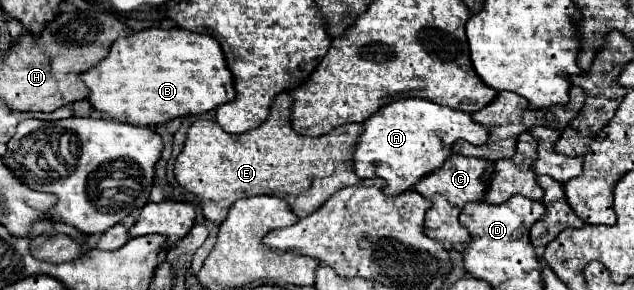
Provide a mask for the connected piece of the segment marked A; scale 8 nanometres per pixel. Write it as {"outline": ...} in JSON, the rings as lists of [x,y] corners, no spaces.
{"outline":[[[399,98],[381,106],[363,122],[363,132],[353,148],[353,172],[359,178],[379,176],[385,180],[385,194],[399,194],[413,188],[425,174],[437,170],[451,154],[455,140],[485,144],[487,130],[461,110],[451,110],[423,98]]]}

